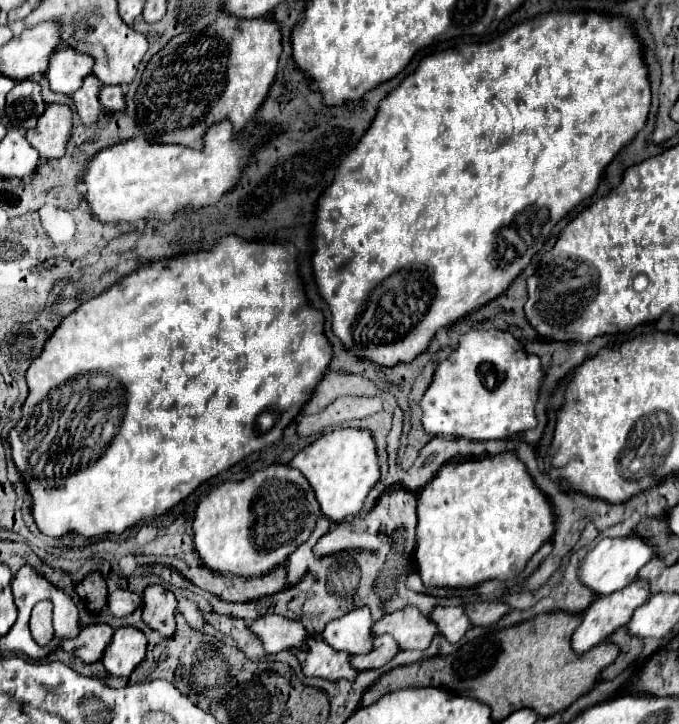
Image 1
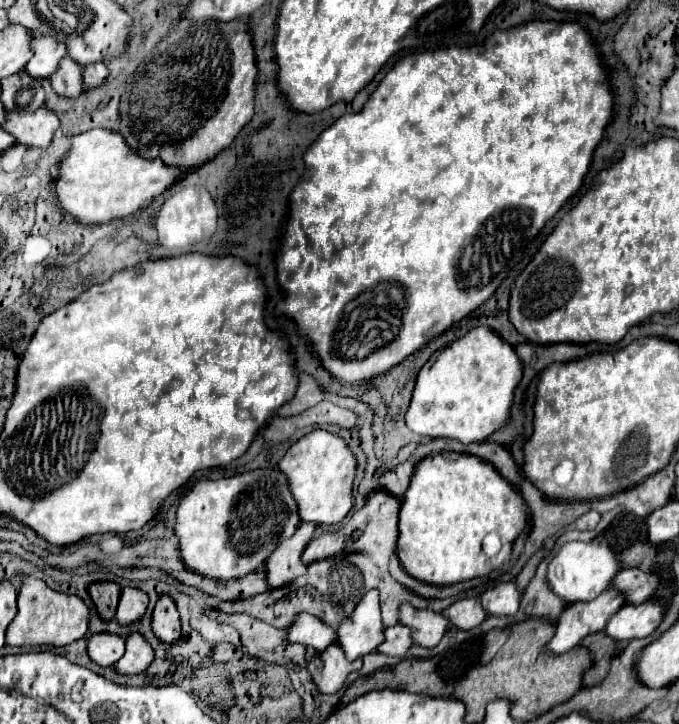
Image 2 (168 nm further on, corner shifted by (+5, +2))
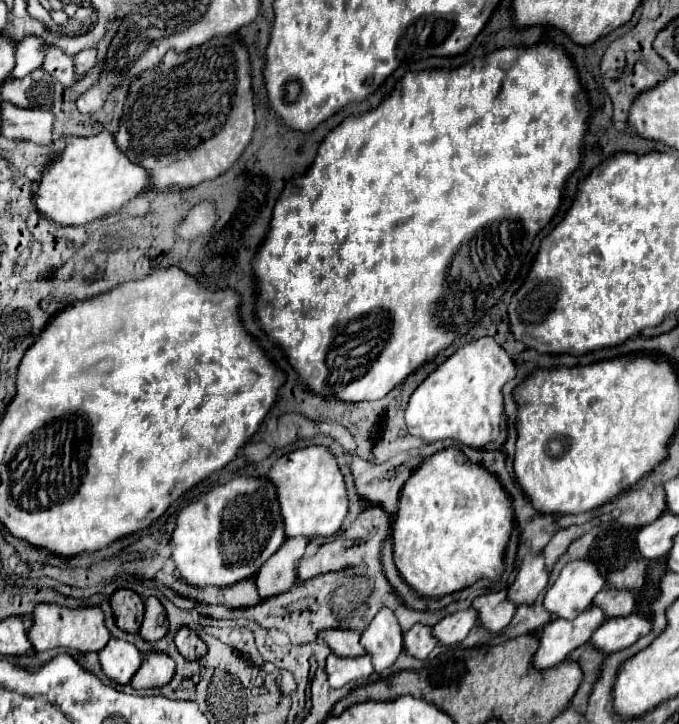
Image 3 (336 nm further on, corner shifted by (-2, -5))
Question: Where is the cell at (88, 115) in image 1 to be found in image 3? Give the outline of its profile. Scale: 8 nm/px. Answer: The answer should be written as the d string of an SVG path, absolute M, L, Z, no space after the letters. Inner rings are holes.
M47 45L47 47L45 47L43 69L49 71L59 83L63 83L63 85L67 85L67 87L77 81L75 67L73 67L73 57L69 57L67 53L63 53L63 51L61 51L59 47L55 47L55 45Z

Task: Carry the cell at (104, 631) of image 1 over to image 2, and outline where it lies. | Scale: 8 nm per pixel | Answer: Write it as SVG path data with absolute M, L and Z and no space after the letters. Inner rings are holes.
M98 632L88 638L88 656L98 666L112 666L124 656L124 638L110 632Z

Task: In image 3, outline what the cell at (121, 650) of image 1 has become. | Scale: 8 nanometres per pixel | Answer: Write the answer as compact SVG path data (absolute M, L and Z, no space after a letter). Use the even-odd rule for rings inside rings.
M147 653L141 671L131 679L133 689L153 689L171 683L175 675L175 661L165 653Z

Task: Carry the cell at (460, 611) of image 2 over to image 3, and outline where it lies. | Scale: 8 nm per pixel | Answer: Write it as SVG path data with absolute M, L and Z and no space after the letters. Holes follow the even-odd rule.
M507 589L477 597L473 607L479 611L479 623L491 631L505 629L517 609L517 605L507 599Z

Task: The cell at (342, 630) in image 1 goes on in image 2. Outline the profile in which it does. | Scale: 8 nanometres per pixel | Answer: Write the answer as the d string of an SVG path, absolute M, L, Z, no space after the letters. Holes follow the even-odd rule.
M370 590L358 602L354 612L336 626L336 644L348 660L362 658L384 642L384 626L378 606L378 590Z

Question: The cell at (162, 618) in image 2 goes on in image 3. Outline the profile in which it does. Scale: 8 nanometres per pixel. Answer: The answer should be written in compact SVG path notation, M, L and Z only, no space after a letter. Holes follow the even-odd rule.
M181 627L175 635L175 645L179 649L179 653L189 659L189 661L195 661L195 659L201 659L205 653L207 653L207 645L199 639L199 635L195 631L191 631L189 627Z

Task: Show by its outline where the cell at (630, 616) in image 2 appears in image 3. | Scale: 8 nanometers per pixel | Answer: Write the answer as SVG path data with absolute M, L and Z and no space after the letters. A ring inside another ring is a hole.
M637 613L627 617L611 617L593 631L589 643L609 655L633 645L639 637L647 635L647 631L651 631L651 623Z

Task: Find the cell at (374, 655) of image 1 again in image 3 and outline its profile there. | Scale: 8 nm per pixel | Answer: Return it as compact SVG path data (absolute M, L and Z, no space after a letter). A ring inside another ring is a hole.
M415 625L411 631L405 633L405 647L407 653L415 659L427 659L427 655L435 649L439 641L431 635L431 627L427 625Z

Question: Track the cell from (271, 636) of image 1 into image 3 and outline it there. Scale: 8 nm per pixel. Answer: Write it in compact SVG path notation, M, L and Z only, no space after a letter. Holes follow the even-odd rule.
M327 629L319 637L327 641L327 645L331 647L331 651L335 655L361 657L361 655L367 653L365 647L359 643L361 633L357 633L357 631L351 631L351 629Z

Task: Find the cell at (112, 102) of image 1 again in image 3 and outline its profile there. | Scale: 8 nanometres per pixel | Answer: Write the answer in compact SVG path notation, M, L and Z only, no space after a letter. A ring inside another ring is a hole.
M83 49L73 57L73 61L75 61L75 73L81 79L97 63L97 51L95 49Z

